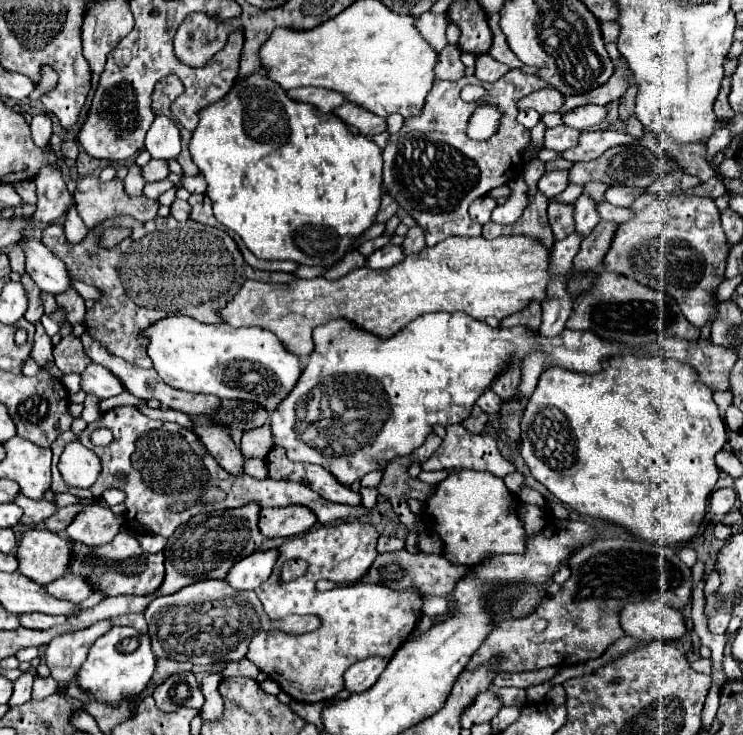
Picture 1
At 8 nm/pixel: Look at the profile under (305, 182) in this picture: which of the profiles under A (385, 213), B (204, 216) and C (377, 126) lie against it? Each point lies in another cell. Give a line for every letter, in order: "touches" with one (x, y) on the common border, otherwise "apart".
A: touches (378, 207)
B: touches (212, 211)
C: touches (351, 125)

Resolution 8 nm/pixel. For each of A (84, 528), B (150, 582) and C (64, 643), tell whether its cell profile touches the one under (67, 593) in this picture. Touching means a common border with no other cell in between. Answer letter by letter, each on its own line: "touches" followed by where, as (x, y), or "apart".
A: apart
B: touches (84, 577)
C: apart

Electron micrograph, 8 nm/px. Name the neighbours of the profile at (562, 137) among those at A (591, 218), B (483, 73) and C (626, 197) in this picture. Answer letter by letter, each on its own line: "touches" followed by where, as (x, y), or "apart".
A: apart
B: apart
C: apart

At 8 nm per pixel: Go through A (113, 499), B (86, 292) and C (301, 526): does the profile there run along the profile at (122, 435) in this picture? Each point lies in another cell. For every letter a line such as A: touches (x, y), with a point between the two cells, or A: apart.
A: touches (116, 488)
B: apart
C: touches (299, 505)

